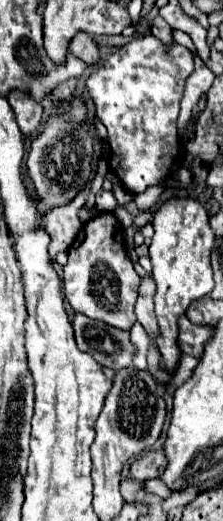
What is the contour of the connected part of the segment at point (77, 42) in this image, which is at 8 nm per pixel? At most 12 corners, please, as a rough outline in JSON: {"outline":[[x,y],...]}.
{"outline":[[77,33],[69,43],[69,53],[87,65],[99,61],[93,37]]}

